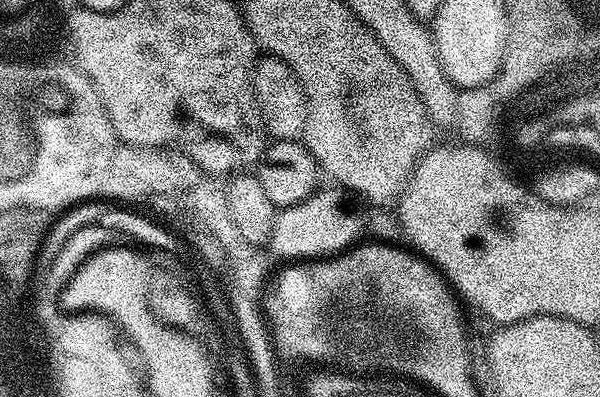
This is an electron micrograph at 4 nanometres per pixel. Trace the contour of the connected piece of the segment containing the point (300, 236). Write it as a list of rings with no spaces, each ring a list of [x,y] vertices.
[[[332,190],[315,191],[304,202],[277,211],[269,251],[272,250],[274,255],[292,262],[326,258],[351,247],[359,239],[357,236],[360,230],[363,231],[364,220],[344,200],[345,195],[341,191]]]

